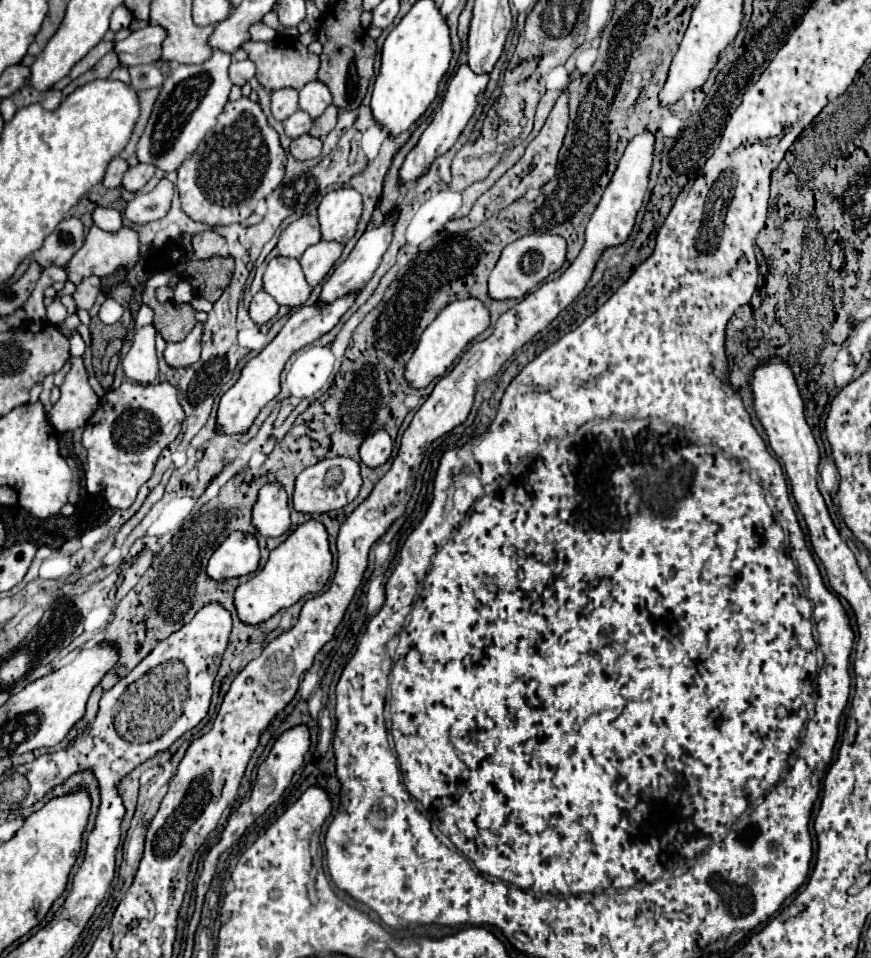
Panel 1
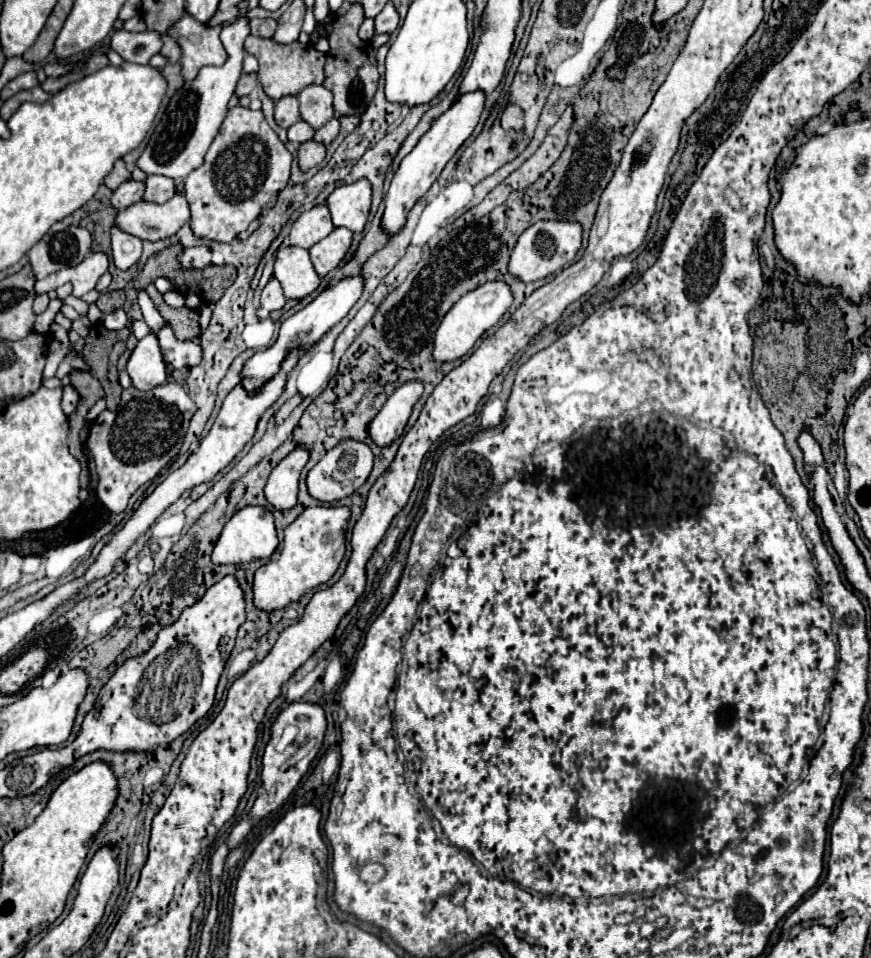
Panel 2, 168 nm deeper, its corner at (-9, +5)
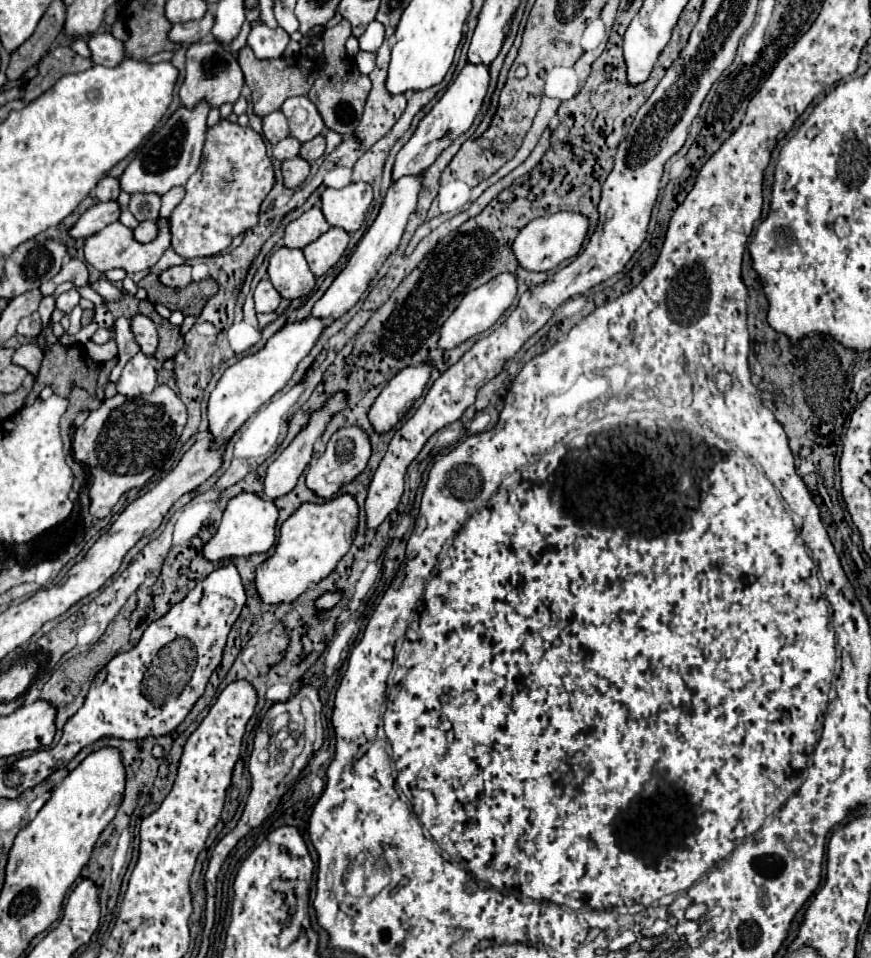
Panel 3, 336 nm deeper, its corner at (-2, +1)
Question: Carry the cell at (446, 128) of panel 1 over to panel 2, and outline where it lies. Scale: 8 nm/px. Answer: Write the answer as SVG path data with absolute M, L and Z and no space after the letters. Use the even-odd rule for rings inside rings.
M472 91L460 95L446 113L442 113L428 133L418 141L418 145L402 159L398 171L394 173L394 179L390 183L390 189L386 193L386 211L382 217L382 227L388 231L388 235L394 235L402 229L406 221L406 213L412 209L412 205L426 195L426 191L432 187L432 183L438 179L446 163L452 159L452 155L458 151L458 147L472 135L474 127L478 125L482 107L484 107L484 91Z

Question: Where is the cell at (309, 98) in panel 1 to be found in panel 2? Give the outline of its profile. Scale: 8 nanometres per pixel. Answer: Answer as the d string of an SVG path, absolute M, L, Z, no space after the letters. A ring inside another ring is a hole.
M308 85L304 91L298 93L300 99L300 117L308 121L314 129L322 127L326 121L334 117L332 107L332 91L324 85Z

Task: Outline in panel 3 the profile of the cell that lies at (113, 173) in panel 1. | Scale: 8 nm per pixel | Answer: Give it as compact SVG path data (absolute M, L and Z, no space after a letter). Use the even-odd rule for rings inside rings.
M103 177L95 187L95 199L97 201L115 201L119 197L119 181L113 177Z

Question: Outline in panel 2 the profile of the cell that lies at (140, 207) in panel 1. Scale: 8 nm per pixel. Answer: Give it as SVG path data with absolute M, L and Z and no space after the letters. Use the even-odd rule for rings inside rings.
M176 193L166 203L140 201L118 213L116 225L140 239L158 241L174 235L190 219L184 193Z

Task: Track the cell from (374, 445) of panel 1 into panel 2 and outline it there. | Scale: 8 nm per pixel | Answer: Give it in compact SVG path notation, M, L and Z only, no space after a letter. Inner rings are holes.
M418 381L404 383L384 403L384 407L374 417L374 421L370 423L370 429L368 429L370 439L378 447L388 447L394 439L398 439L402 435L402 431L408 423L408 417L412 413L412 407L420 399L422 391L424 391L422 383L418 383Z

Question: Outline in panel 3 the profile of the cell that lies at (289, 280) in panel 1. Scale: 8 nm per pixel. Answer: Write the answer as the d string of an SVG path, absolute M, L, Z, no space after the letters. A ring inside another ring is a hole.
M277 249L271 255L267 275L279 295L285 299L303 297L315 287L315 275L311 273L301 249Z

